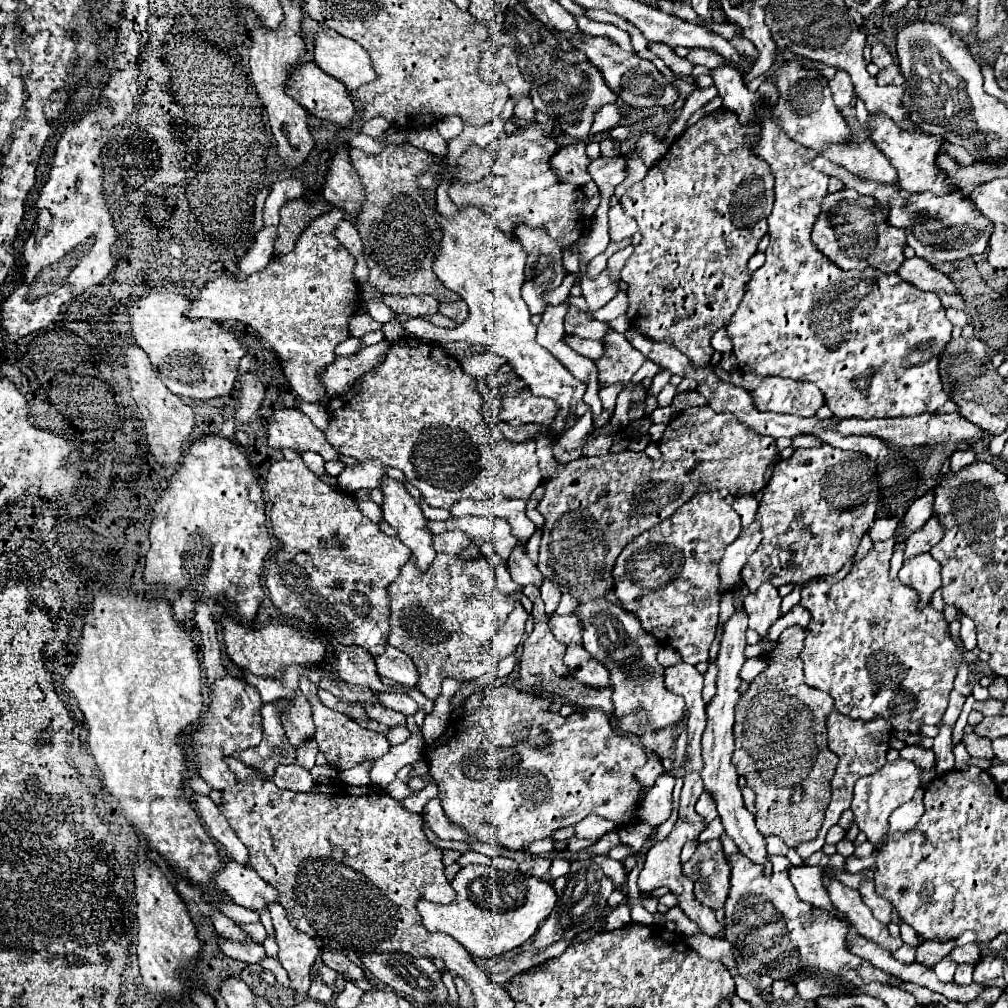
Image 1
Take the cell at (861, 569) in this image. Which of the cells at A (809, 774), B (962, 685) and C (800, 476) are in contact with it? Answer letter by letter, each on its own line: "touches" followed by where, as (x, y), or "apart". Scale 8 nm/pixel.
A: touches (803, 673)
B: touches (955, 673)
C: touches (813, 578)

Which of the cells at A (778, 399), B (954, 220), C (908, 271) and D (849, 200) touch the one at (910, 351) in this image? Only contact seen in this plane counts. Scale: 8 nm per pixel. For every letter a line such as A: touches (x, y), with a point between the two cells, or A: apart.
A: touches (787, 378)
B: touches (816, 168)
C: touches (915, 285)
D: touches (829, 258)

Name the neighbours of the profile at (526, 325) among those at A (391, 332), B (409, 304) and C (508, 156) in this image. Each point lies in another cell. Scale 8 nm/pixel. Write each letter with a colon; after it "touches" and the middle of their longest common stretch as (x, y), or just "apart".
A: touches (402, 327)
B: touches (417, 316)
C: touches (490, 219)

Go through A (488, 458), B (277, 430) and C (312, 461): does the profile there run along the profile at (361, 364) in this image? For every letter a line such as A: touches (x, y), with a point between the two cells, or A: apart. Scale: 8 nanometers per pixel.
A: touches (363, 374)
B: apart
C: apart

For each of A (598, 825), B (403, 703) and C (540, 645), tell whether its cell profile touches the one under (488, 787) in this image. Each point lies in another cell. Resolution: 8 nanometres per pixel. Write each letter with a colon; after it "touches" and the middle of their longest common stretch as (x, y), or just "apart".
A: touches (597, 816)
B: apart
C: touches (532, 692)

